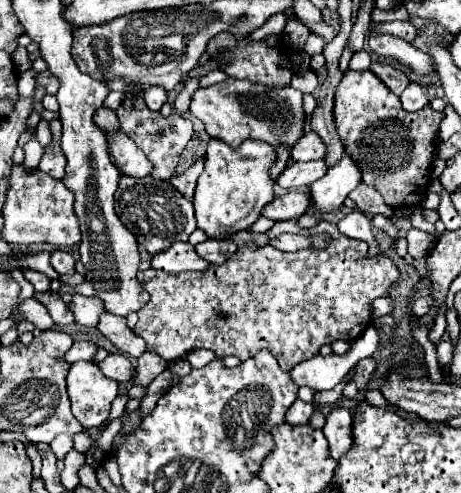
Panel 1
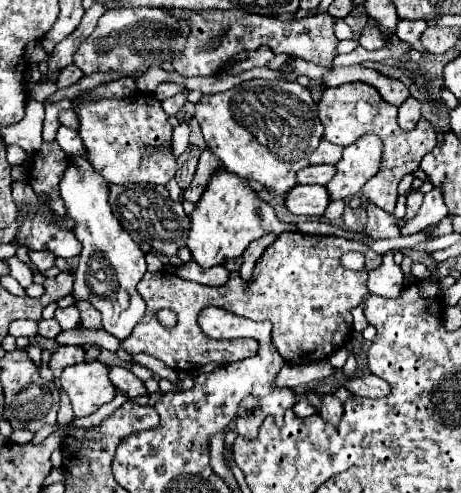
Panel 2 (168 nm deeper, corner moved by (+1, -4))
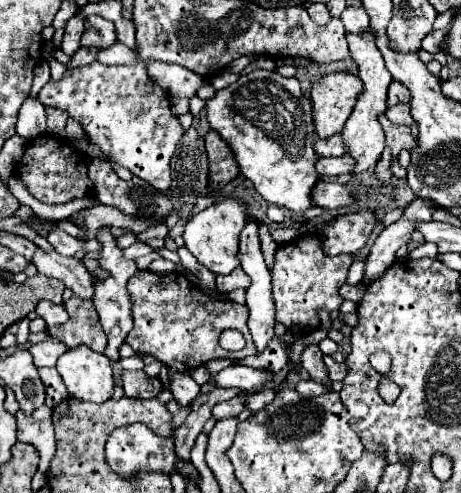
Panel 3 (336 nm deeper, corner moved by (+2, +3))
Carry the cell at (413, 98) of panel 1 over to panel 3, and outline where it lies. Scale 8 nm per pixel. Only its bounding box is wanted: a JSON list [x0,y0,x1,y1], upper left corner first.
[386,105,414,127]

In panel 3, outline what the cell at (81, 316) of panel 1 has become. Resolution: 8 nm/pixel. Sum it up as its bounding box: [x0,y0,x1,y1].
[36,301,68,327]

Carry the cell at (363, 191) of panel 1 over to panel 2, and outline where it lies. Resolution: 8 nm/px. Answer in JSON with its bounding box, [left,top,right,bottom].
[365,202,399,238]

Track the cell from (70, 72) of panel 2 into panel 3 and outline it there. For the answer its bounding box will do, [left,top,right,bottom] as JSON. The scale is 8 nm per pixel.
[68,47,98,67]

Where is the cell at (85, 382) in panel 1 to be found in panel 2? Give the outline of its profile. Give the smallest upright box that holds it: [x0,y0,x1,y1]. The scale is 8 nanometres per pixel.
[59,360,115,416]

